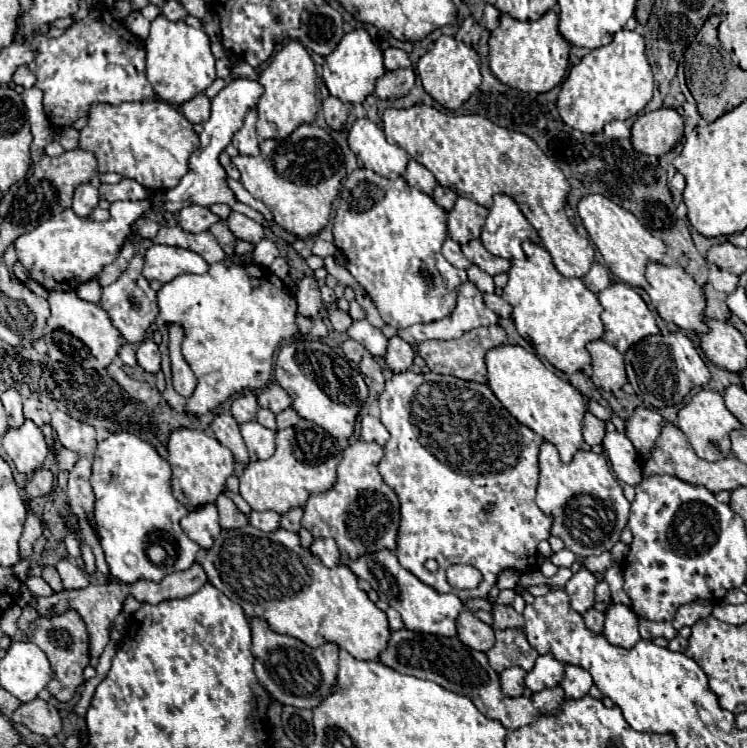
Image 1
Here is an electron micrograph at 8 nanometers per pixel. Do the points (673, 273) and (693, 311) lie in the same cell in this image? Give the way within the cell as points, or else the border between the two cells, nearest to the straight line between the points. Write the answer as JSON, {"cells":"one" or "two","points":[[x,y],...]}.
{"cells":"one","points":[[682,299]]}

